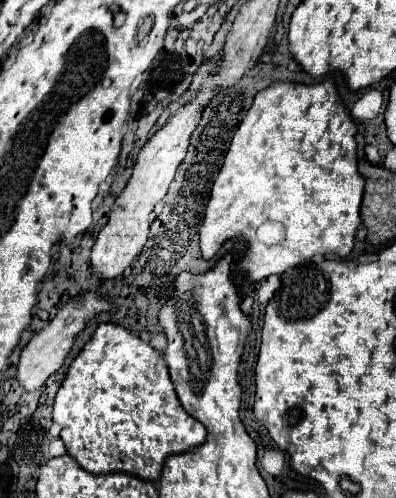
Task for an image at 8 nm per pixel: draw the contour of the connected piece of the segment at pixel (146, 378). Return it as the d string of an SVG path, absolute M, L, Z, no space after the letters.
M102 323L90 343L68 367L66 379L54 399L54 423L62 427L60 439L68 455L92 475L128 473L144 481L158 481L166 457L192 451L206 441L206 427L182 409L162 353L114 323Z

